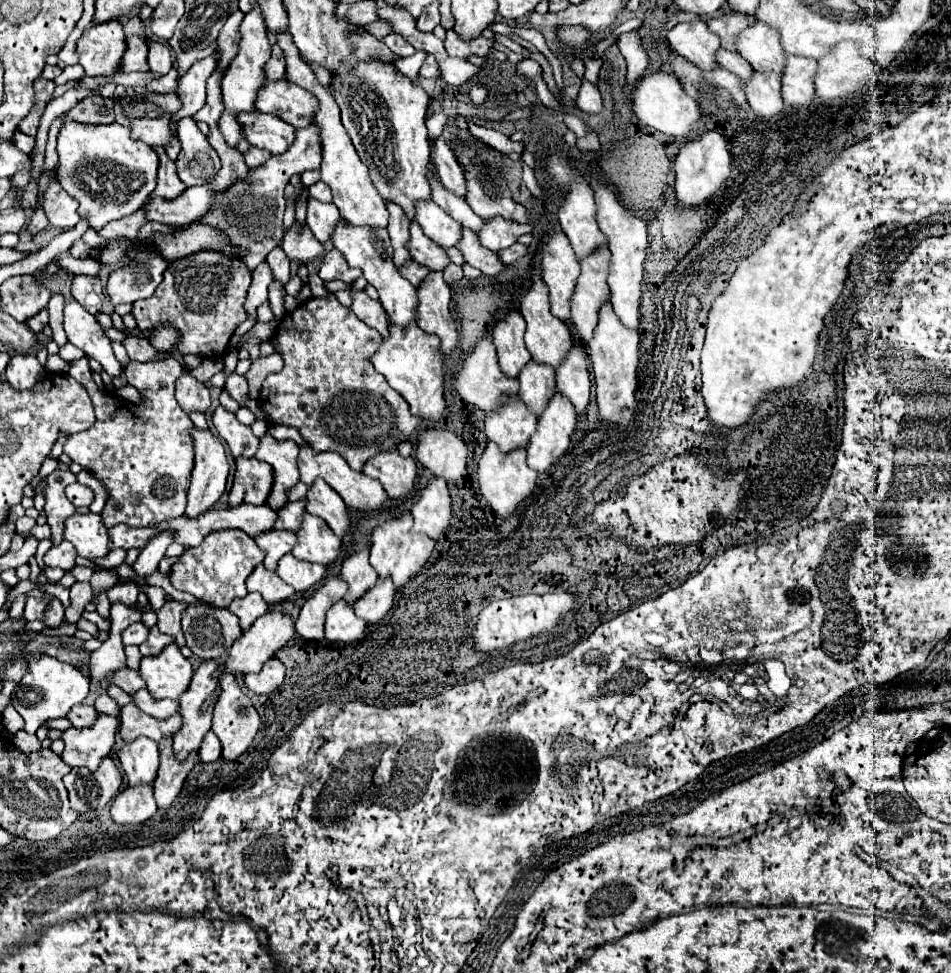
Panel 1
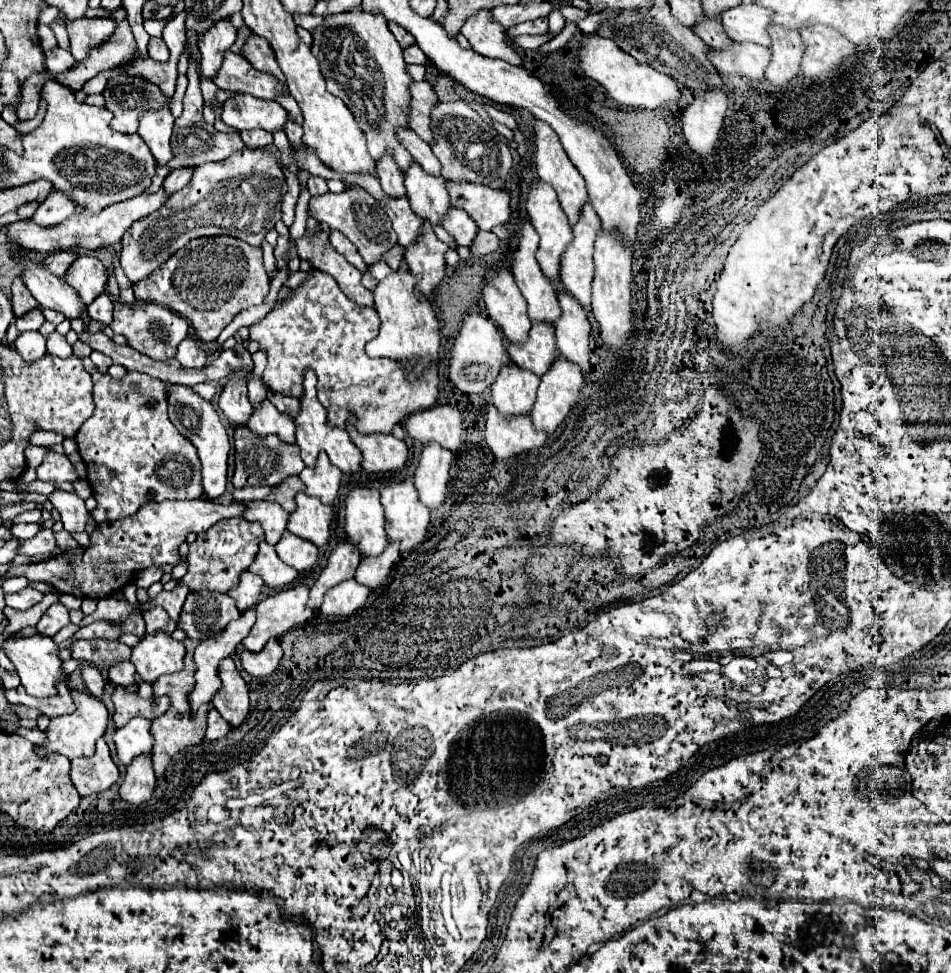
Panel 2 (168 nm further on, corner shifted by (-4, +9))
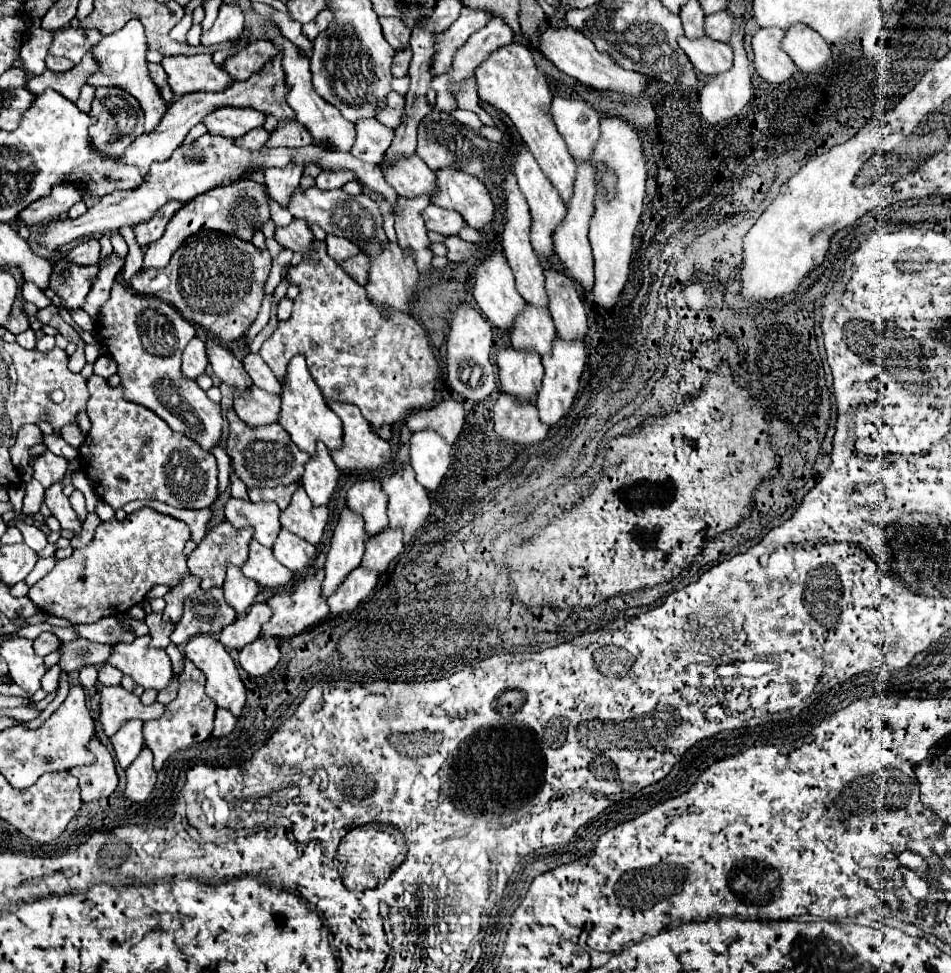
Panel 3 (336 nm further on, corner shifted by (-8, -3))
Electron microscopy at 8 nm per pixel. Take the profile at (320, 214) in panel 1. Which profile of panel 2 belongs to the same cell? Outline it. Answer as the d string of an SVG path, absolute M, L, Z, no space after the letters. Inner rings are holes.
M311 175L311 179L309 179L309 193L311 193L311 197L325 195L327 191L329 191L329 189L327 189L327 185L325 185L325 179Z

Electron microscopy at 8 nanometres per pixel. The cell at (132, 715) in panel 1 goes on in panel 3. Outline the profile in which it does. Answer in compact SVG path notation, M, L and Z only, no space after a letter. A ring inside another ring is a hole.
M111 685L101 689L101 699L99 699L99 721L107 737L115 735L119 731L119 725L129 719L141 719L141 721L151 721L159 719L163 715L165 705L163 703L153 703L145 707L137 695L125 691L121 685Z

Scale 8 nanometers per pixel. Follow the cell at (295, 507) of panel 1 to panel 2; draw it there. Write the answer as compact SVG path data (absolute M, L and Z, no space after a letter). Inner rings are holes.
M287 477L287 481L281 481L275 491L267 497L267 501L275 501L279 503L287 513L295 511L297 509L297 503L295 503L295 495L301 493L305 489L303 481L299 477Z

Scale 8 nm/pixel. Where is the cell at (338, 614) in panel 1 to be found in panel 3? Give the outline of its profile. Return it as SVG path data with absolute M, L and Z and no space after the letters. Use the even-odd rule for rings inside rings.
M357 567L353 569L345 581L337 587L337 591L327 599L329 607L331 607L331 615L341 615L347 611L353 611L375 587L377 583L377 573L365 569L365 567Z

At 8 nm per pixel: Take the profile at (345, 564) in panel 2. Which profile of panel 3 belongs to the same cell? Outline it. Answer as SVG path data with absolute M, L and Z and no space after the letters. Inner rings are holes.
M349 507L341 509L325 561L325 581L323 581L325 597L329 597L339 583L343 583L343 577L347 577L351 569L359 567L363 559L363 541L367 539L363 525L365 523L359 513L351 511Z

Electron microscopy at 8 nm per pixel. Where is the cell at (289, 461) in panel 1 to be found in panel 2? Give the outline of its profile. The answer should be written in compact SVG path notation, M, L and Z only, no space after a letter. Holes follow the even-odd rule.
M269 399L263 401L259 411L253 411L249 429L253 433L257 433L259 437L277 435L285 443L295 443L295 423L293 423L293 419L285 413L279 413Z

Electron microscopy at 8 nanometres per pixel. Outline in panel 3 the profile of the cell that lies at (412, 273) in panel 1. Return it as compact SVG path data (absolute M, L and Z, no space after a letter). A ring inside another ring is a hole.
M359 253L347 261L341 261L339 267L343 267L343 271L347 275L351 275L355 281L359 281L359 285L365 285L367 281L367 255Z

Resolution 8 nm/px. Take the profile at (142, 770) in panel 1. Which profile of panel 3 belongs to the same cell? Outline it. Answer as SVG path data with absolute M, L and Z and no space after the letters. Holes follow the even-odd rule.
M131 719L127 723L121 725L121 729L111 737L111 745L115 749L115 757L119 761L119 765L123 769L127 769L133 759L139 755L139 751L143 749L143 721L139 719Z

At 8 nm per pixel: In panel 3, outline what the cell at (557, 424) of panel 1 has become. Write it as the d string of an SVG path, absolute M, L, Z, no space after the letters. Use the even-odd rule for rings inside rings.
M555 337L551 353L541 357L545 373L543 373L543 385L541 385L539 395L537 395L537 409L539 409L539 417L543 423L555 425L573 405L573 399L577 395L577 389L579 389L579 377L581 377L583 367L585 367L585 359L587 359L585 341L581 341L581 339L565 341L561 337Z

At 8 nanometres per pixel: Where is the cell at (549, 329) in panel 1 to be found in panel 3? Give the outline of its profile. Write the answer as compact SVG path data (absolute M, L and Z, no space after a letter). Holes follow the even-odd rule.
M507 173L503 183L501 183L501 189L505 193L505 225L503 225L503 233L501 233L501 245L503 245L503 253L515 273L515 281L517 281L517 291L519 295L531 303L531 305L543 305L547 307L547 295L545 295L545 277L543 277L543 267L541 267L541 261L537 257L537 253L533 251L531 247L531 241L529 241L529 231L531 231L531 215L529 215L529 207L527 207L527 201L517 185L517 179L513 173Z

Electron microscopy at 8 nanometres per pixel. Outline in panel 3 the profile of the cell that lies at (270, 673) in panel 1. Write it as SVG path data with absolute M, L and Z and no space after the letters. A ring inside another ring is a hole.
M259 637L239 649L239 665L253 677L267 675L279 661L279 645L273 637Z

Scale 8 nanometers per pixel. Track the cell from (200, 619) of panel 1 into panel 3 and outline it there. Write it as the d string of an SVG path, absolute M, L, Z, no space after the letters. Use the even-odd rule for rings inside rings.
M211 587L207 591L197 589L185 599L183 615L175 623L171 641L175 645L185 645L195 635L217 637L225 625L235 621L237 613L225 603L223 589Z

